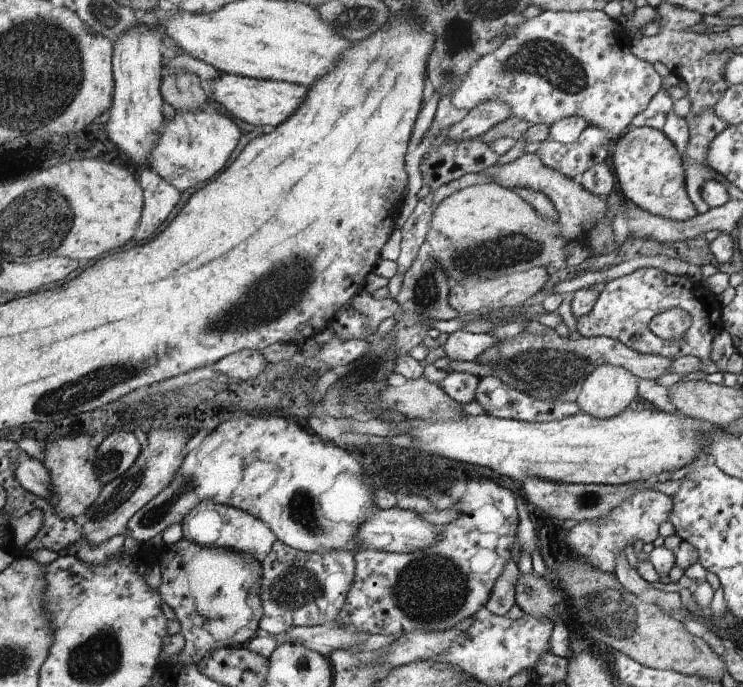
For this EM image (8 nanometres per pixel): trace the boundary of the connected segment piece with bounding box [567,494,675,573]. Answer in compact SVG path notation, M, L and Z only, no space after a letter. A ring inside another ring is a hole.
M637 494L627 498L619 507L610 514L599 517L600 519L588 519L581 521L567 533L567 542L576 554L584 557L589 563L605 573L615 573L615 566L619 558L626 556L625 548L635 542L649 544L659 538L659 530L663 522L670 521L675 507L675 500L667 494L661 496L661 500L637 500Z

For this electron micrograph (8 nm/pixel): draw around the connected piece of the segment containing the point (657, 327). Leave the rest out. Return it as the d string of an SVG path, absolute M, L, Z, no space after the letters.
M675 308L659 314L650 325L651 331L658 337L669 341L681 341L691 329L691 314L684 309Z

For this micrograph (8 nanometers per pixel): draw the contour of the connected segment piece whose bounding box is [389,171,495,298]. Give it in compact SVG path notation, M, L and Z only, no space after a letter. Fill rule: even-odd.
M485 171L469 173L446 184L443 188L439 188L439 190L429 192L426 197L419 200L413 214L410 214L401 227L402 242L400 244L400 257L397 260L398 272L397 276L389 284L391 296L396 298L401 293L403 278L405 278L405 274L415 263L417 254L419 254L419 250L421 250L423 242L426 241L429 230L431 230L431 222L433 222L435 210L441 206L443 200L464 188L487 183L495 183L495 180L491 176L487 176Z

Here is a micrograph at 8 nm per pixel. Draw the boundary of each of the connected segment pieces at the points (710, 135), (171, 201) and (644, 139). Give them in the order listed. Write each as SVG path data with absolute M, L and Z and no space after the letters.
M709 108L707 112L699 112L699 116L695 112L689 112L686 119L689 122L691 135L685 156L704 161L710 144L722 131L726 130L727 122L715 113L714 108Z
M150 166L142 170L140 184L145 192L145 206L134 239L147 242L158 235L159 228L169 220L183 194Z
M634 127L616 143L611 157L622 199L633 202L651 214L686 221L698 215L687 190L686 165L678 145L655 127Z

